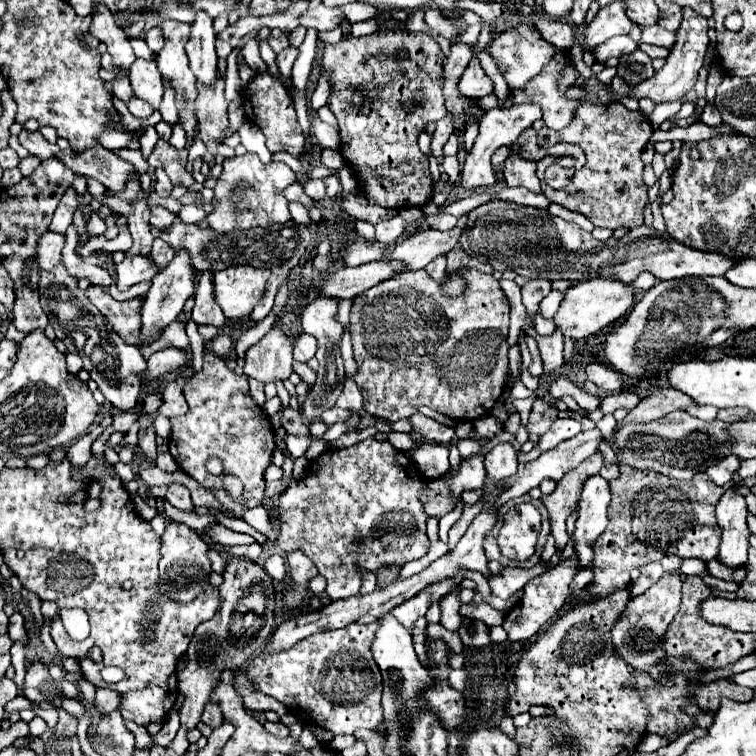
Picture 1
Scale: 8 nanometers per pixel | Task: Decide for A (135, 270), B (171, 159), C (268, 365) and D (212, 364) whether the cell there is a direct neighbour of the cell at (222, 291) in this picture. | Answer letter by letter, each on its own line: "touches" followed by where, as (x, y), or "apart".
A: apart
B: apart
C: apart
D: apart

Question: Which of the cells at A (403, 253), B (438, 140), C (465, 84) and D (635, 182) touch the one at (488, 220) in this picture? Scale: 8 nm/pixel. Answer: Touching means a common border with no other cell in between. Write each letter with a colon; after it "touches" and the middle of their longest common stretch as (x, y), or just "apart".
A: touches (463, 231)
B: apart
C: apart
D: touches (636, 226)

